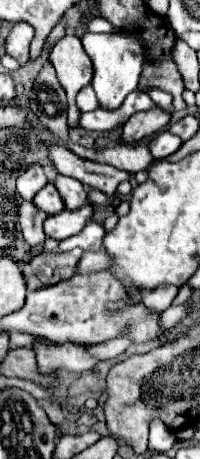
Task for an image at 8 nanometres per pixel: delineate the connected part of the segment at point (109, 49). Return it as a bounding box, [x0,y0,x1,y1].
[82,32,144,110]

